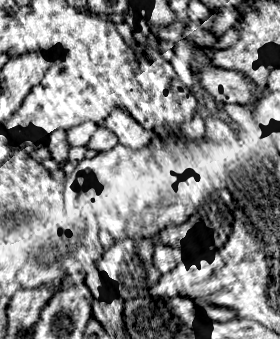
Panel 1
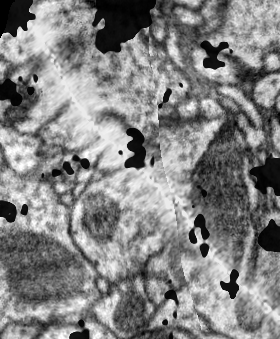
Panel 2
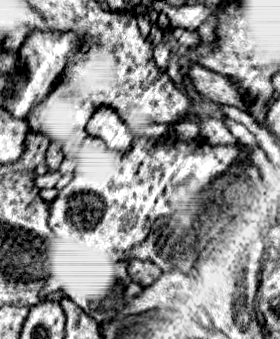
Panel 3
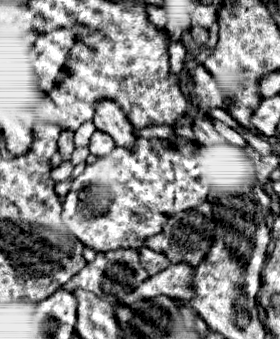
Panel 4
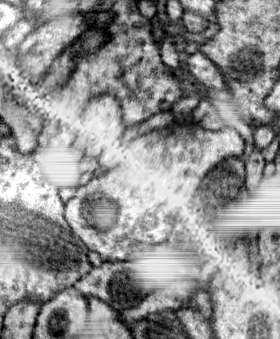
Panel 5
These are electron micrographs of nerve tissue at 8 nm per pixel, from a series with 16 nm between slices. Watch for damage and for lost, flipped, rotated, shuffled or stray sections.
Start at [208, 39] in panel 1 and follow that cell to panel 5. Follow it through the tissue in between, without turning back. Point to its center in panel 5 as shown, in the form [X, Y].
[195, 22]

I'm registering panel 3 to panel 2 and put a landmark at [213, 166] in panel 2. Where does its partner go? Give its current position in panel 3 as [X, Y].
[214, 200]

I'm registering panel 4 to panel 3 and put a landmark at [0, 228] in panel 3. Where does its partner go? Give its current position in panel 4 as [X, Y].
[16, 227]

